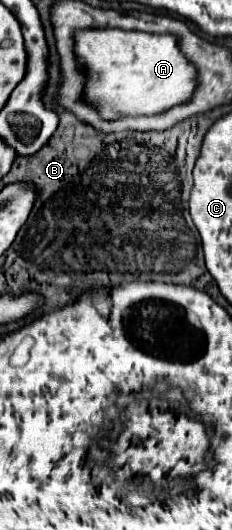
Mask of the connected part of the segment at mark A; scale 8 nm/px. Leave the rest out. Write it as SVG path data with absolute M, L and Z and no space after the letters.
M89 29L75 35L75 49L89 71L83 99L97 105L103 119L159 113L187 101L195 89L195 67L179 53L175 35Z

